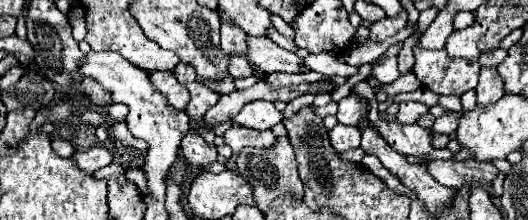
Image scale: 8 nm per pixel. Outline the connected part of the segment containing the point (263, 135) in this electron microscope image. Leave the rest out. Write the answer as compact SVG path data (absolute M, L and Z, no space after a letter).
M230 127L224 135L226 143L232 147L234 153L240 153L242 147L272 147L278 137L268 129L268 131L252 131L252 129L246 129L246 127Z

